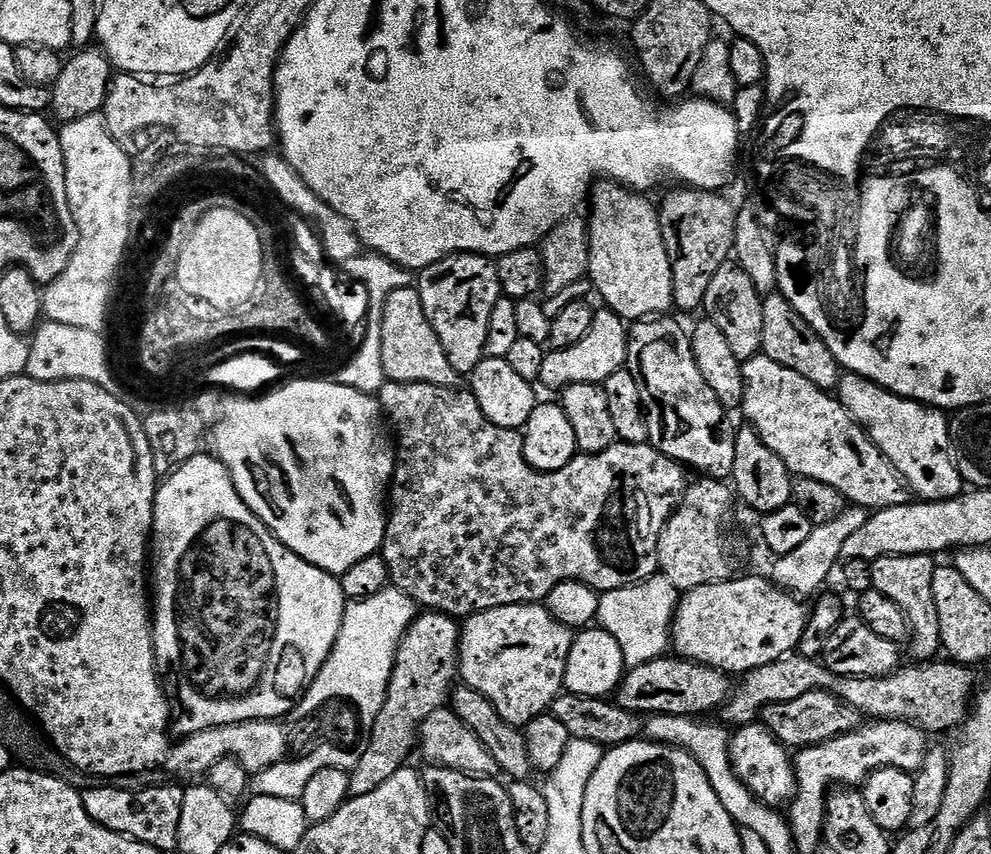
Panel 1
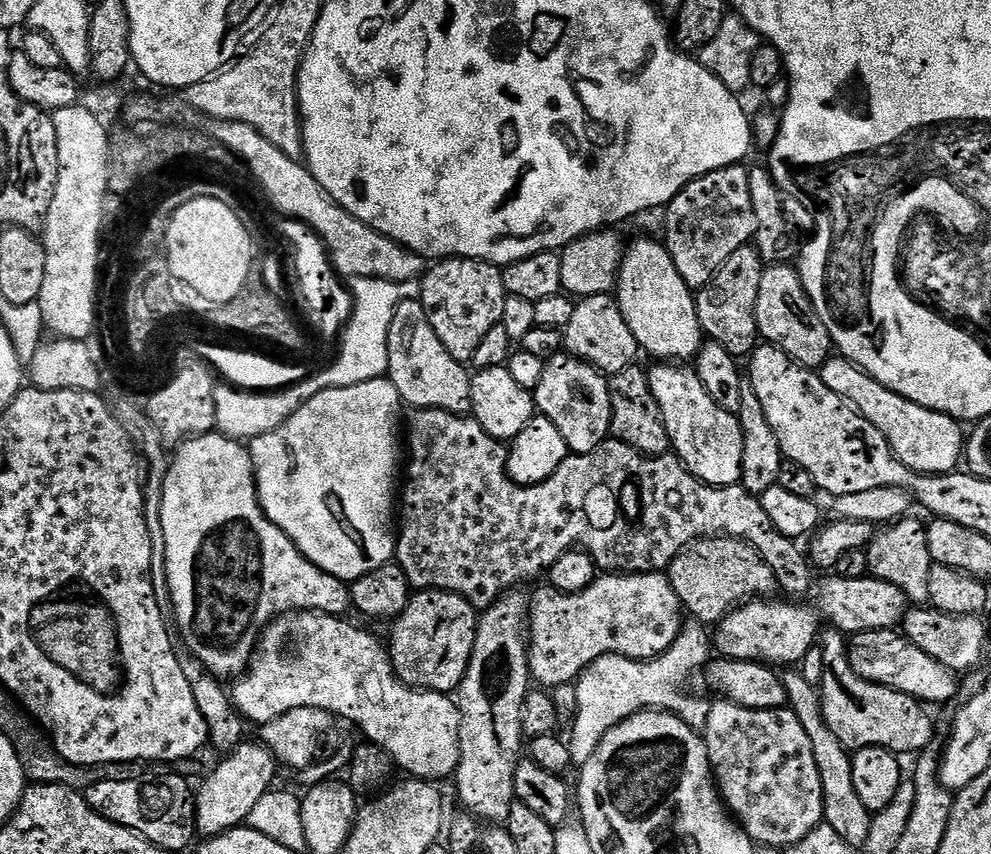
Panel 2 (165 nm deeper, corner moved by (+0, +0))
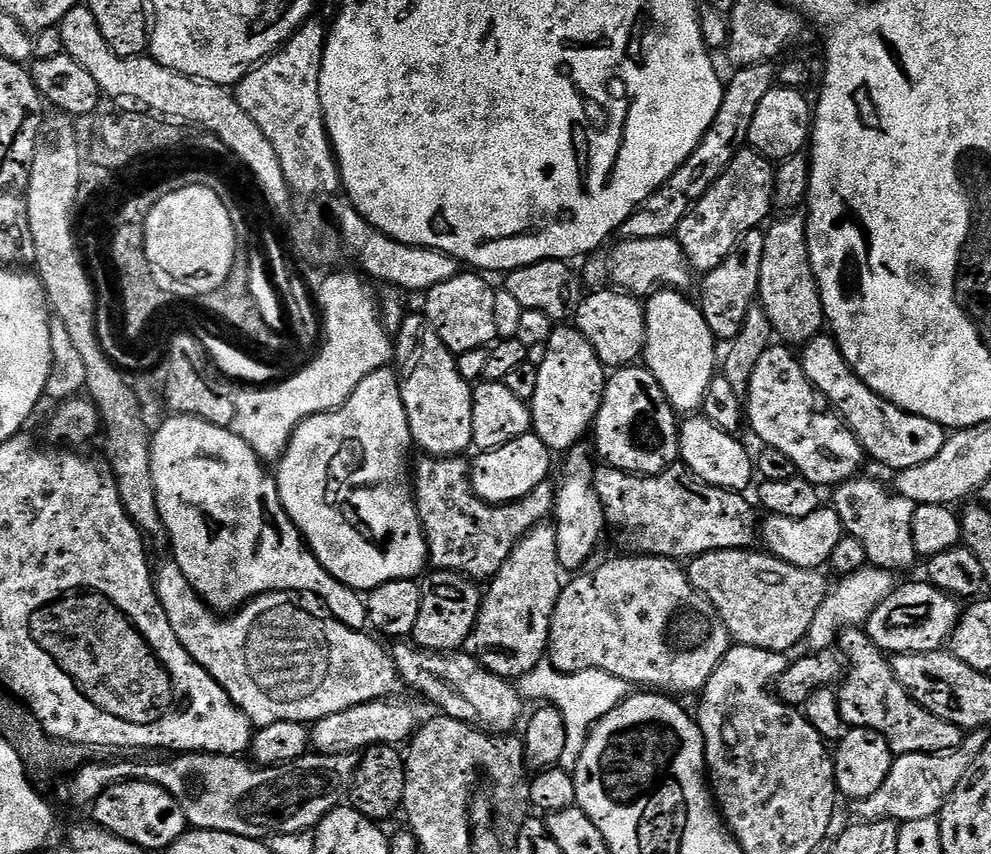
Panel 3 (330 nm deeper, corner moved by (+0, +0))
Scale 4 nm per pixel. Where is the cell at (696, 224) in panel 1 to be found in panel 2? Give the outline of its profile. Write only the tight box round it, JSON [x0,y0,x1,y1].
[662,163,756,290]

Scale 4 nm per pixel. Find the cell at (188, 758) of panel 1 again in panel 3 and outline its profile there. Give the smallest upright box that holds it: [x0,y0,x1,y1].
[310,698,418,756]

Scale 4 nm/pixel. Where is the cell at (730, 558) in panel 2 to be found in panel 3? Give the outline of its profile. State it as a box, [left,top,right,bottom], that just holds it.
[687,550,830,653]

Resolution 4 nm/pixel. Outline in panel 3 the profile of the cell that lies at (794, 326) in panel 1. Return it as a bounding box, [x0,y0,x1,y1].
[758,214,826,346]

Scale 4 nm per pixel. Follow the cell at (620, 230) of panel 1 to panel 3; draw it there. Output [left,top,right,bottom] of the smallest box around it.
[643,290,718,414]

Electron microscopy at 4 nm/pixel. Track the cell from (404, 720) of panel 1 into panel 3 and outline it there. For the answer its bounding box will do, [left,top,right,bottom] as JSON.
[411,570,482,654]

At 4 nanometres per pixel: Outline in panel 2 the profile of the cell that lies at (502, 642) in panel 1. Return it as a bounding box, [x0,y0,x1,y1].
[528,572,682,690]

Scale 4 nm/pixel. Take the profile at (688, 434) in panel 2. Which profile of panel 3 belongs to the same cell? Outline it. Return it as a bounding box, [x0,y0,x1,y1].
[680,414,754,493]

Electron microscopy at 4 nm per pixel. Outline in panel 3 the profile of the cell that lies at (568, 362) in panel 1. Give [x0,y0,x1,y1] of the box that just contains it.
[574,290,646,370]

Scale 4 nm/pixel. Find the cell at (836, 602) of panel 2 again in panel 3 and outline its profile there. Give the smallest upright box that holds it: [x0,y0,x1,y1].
[866,584,961,654]

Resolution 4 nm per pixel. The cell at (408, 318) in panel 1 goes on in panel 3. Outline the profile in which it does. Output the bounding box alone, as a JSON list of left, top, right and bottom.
[394,314,474,456]

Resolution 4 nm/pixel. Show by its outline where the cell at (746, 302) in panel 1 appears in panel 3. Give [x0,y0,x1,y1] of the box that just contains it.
[698,228,765,342]

